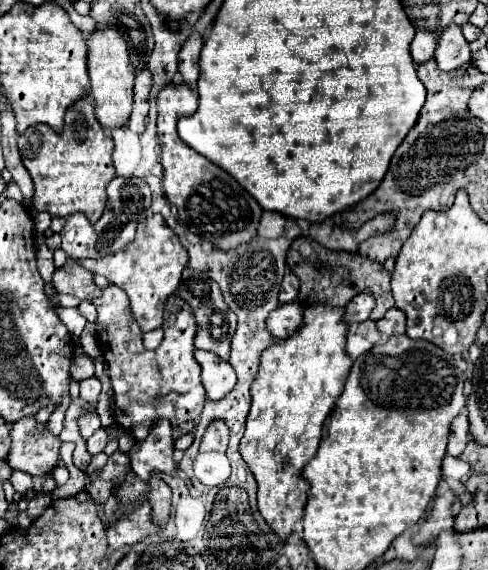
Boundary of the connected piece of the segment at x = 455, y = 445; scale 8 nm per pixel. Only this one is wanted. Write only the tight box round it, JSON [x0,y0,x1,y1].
[447,414,469,456]

